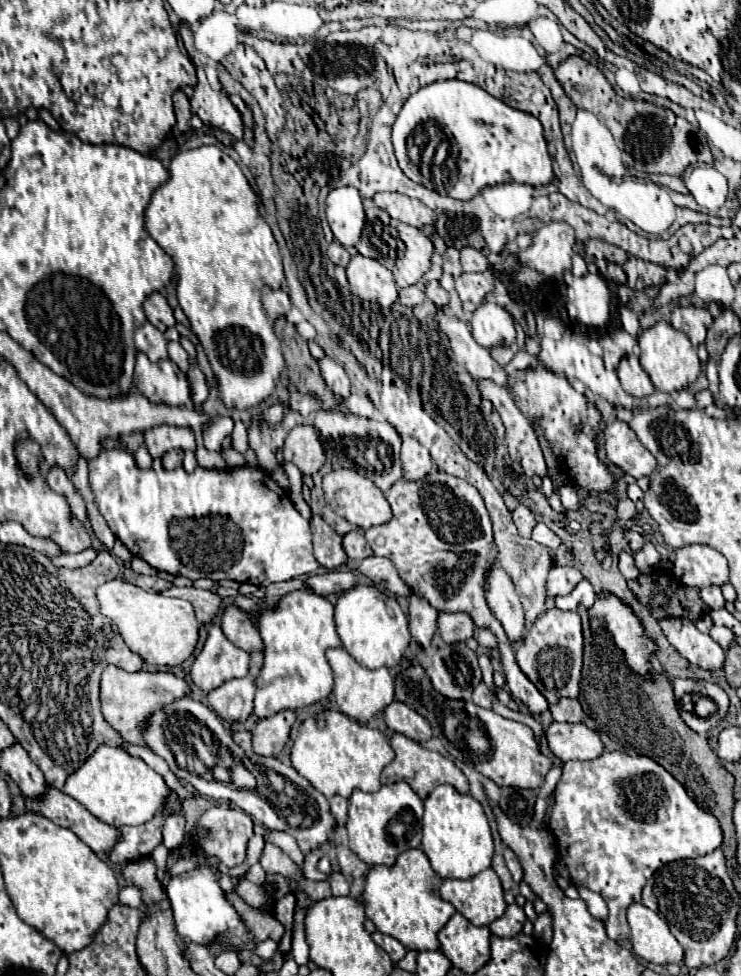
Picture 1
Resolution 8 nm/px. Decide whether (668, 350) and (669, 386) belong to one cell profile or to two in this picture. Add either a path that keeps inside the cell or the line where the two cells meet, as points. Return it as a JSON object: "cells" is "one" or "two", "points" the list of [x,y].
{"cells":"one","points":[[667,368]]}

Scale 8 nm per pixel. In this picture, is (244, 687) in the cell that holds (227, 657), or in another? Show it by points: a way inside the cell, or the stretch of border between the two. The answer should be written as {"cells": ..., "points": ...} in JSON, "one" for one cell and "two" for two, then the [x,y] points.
{"cells":"two","points":[[207,693],[215,688],[219,688],[221,684],[229,680],[247,676],[250,666],[250,655]]}

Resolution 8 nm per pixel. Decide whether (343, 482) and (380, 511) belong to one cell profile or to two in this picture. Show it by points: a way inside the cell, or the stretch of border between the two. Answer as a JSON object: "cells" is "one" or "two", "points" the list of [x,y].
{"cells":"one","points":[[364,495]]}

